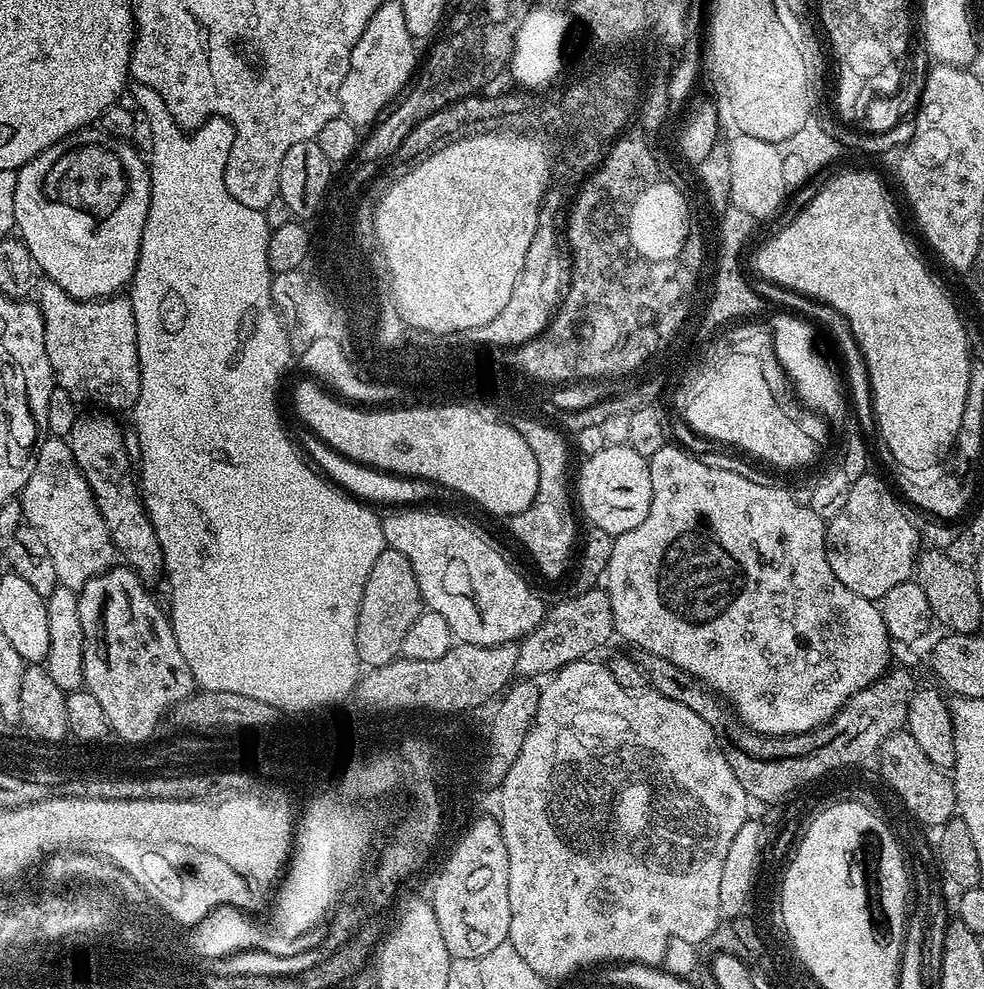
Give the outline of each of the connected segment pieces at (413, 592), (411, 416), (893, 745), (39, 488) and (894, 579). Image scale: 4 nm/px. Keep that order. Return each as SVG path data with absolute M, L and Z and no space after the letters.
M385 547L382 554L378 554L378 562L370 569L370 578L366 578L366 586L362 590L362 602L358 606L356 619L356 657L360 659L365 669L386 666L404 651L406 630L414 626L414 622L425 611L426 605L418 590L418 578L414 578L414 566L406 562L406 554L398 554L398 550Z
M313 380L302 381L293 390L292 408L301 420L299 423L339 455L383 472L432 480L444 490L453 488L454 491L461 492L466 499L481 504L486 511L493 512L496 516L504 516L503 518L517 516L519 512L526 510L526 506L530 506L530 502L534 502L532 488L536 488L536 464L532 464L532 456L528 456L528 448L524 448L524 440L520 440L516 432L508 432L508 428L500 428L500 424L488 424L488 420L480 420L480 416L464 412L464 408L396 412L396 416L392 416L392 412L388 412L388 416L366 416L351 403L341 402L335 395L330 394L327 387Z
M906 730L890 734L879 747L878 776L896 791L898 799L913 821L917 820L928 828L939 830L945 822L957 815L956 791L951 775L945 769L934 766L922 751L922 746Z
M67 439L45 440L36 456L34 474L30 474L30 482L26 482L18 499L24 507L27 527L38 530L38 538L42 538L42 542L46 542L46 550L50 550L50 559L54 561L54 574L59 587L79 590L86 582L90 582L90 578L107 572L117 563L118 553L110 538L110 530L106 530L106 522L102 522L102 514L98 514L98 506L94 502L90 486L74 462L74 454Z
M865 474L852 482L846 506L842 506L842 511L827 521L824 541L830 570L834 570L838 582L842 582L842 586L847 586L849 590L854 590L854 594L878 602L886 594L886 590L894 590L894 586L902 586L902 582L913 579L916 558L922 551L922 545L920 545L920 532L912 525L911 518L904 513L905 505L898 499L897 493L895 491L892 493L888 489L886 481L872 475Z

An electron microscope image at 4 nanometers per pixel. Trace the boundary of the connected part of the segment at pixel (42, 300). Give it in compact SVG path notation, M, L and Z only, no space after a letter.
M51 282L39 285L38 303L44 316L46 358L50 358L55 383L65 388L73 400L96 404L97 409L112 414L127 413L135 408L140 389L140 363L138 362L138 330L134 322L132 301L127 295L105 296L98 300L76 300L62 286Z

